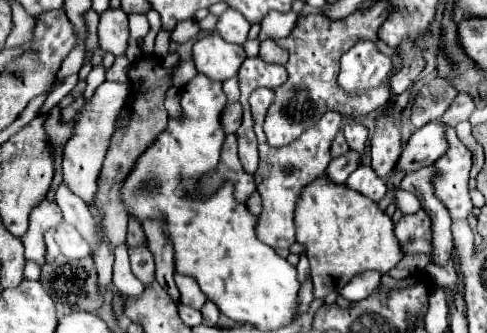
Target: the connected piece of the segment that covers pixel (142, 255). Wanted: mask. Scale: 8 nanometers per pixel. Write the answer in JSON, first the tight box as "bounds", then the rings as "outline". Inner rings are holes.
{"bounds":[129,243,153,283],"outline":[[[147,243],[135,245],[133,249],[129,249],[129,259],[131,259],[131,271],[143,281],[143,283],[151,283],[153,279],[153,255],[147,247]]]}

